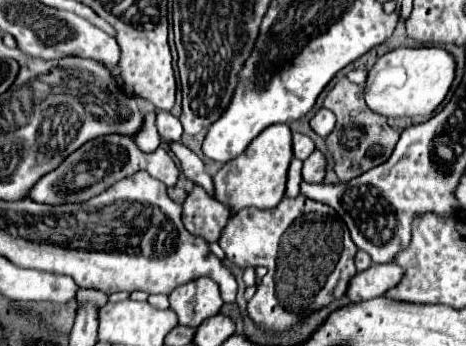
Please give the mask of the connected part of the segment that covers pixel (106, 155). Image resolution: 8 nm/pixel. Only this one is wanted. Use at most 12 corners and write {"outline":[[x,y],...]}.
{"outline":[[102,135],[32,187],[40,203],[86,201],[140,169],[180,175],[162,147]]}

